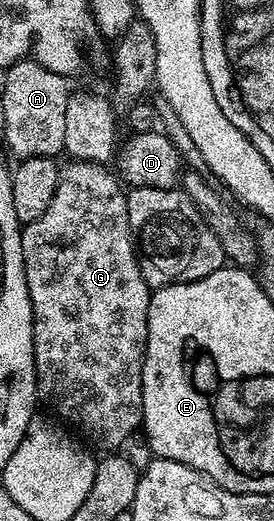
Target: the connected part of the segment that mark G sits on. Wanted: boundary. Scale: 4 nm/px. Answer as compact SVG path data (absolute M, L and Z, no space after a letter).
M78 159L68 163L61 167L60 181L46 214L33 224L23 225L20 234L26 286L32 303L36 372L52 372L52 388L44 384L48 376L36 376L36 391L41 401L52 396L47 407L56 411L65 425L73 424L93 444L93 449L118 450L144 419L142 366L152 290L141 272L128 231L128 197L121 181L111 171L108 173L103 163Z

